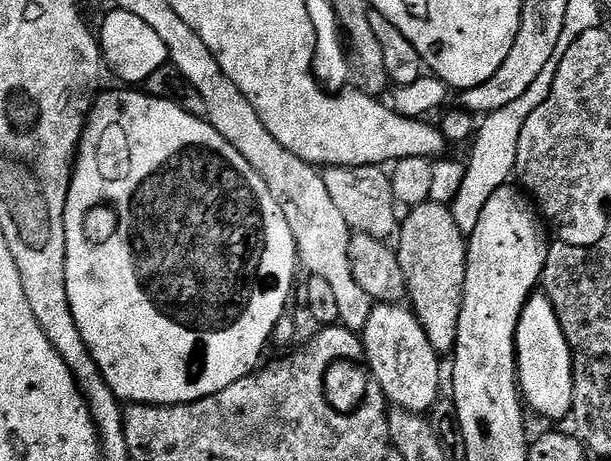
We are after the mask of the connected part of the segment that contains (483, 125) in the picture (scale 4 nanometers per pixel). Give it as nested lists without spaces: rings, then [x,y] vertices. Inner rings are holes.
[[[546,74],[536,78],[535,82],[532,83],[531,88],[527,90],[521,98],[515,102],[511,102],[509,106],[505,106],[502,109],[489,113],[480,121],[479,127],[476,129],[476,133],[471,140],[473,153],[470,154],[469,164],[467,163],[467,167],[465,168],[463,186],[459,186],[459,194],[453,199],[451,205],[453,217],[455,218],[455,226],[459,226],[461,232],[466,234],[473,232],[475,226],[479,223],[479,216],[483,214],[483,206],[487,206],[487,198],[491,198],[491,194],[495,194],[495,190],[499,190],[504,184],[510,183],[511,177],[517,170],[519,134],[523,134],[523,126],[527,126],[527,118],[531,118],[531,114],[534,110],[549,97],[552,85],[552,75]]]

